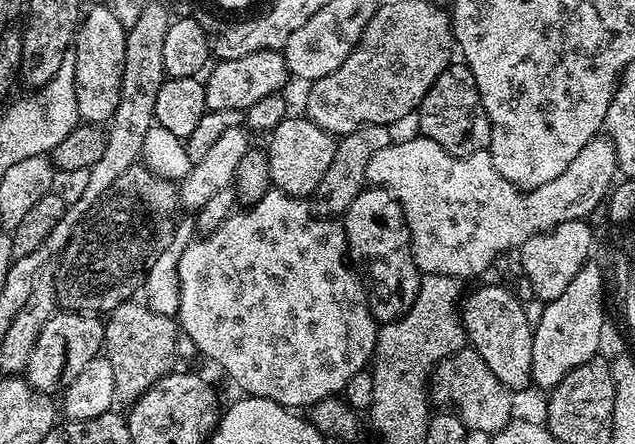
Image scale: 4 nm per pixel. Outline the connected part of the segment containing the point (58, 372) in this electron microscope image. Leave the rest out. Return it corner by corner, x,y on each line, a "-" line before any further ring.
57,310
56,314
50,317
50,321
42,325
38,341
34,341
34,353
30,353
26,368
29,385
45,393
56,393
61,390
63,383
74,381
74,377
82,373
86,361
101,354
104,346
104,324
105,320
96,313

